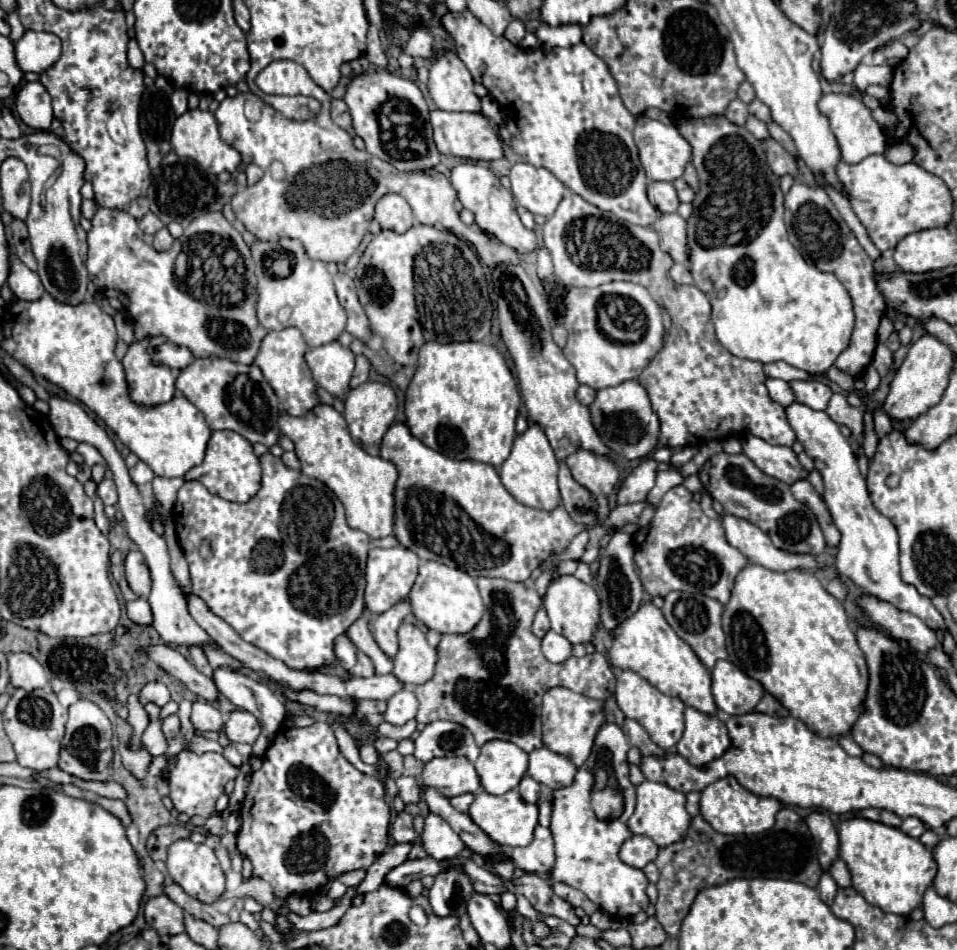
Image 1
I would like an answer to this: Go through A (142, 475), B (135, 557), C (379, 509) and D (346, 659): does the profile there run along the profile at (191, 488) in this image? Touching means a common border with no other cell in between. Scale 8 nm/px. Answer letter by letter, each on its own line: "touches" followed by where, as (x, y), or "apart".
A: apart
B: apart
C: touches (320, 481)
D: touches (333, 646)

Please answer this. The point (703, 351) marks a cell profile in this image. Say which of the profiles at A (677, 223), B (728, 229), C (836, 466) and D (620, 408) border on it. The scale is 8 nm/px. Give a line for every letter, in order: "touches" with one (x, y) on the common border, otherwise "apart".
A: touches (659, 243)
B: touches (713, 323)
C: touches (789, 425)
D: touches (651, 408)

